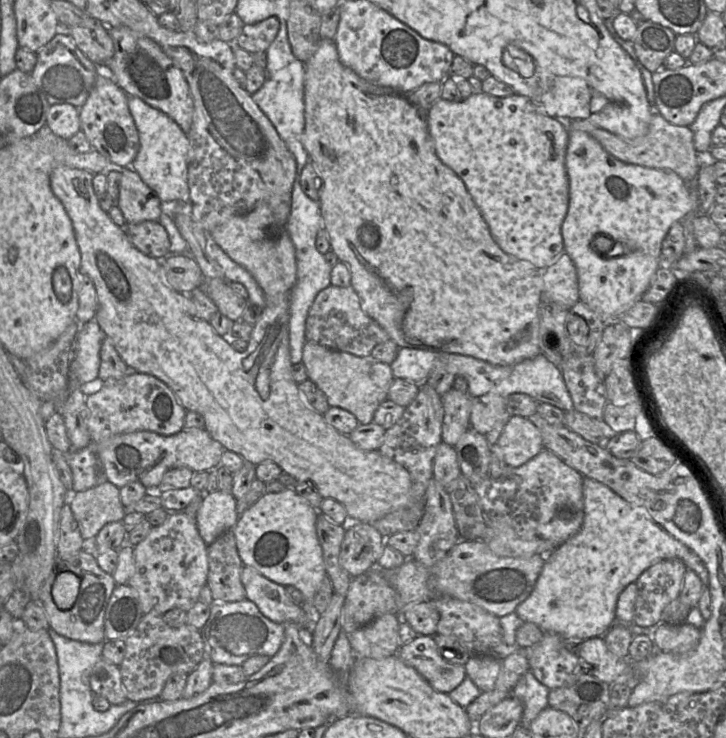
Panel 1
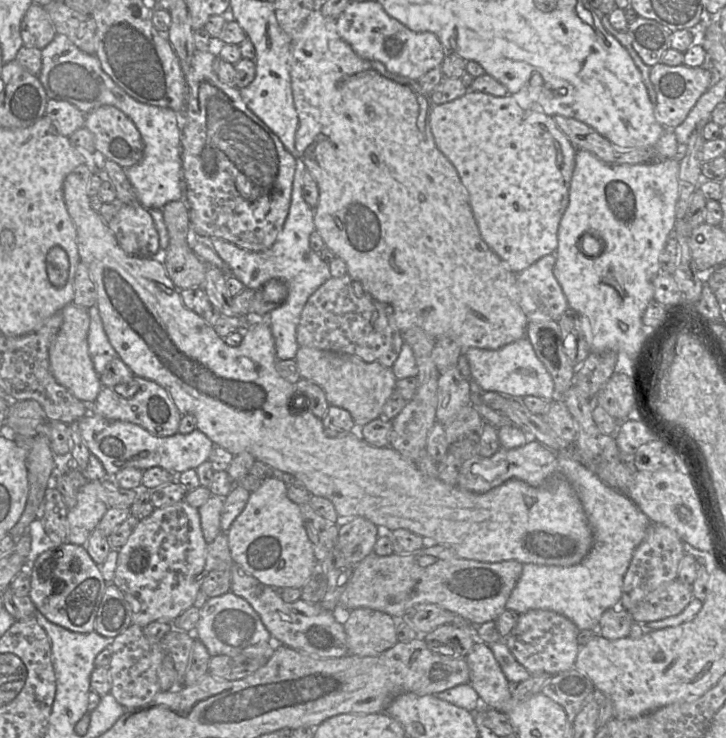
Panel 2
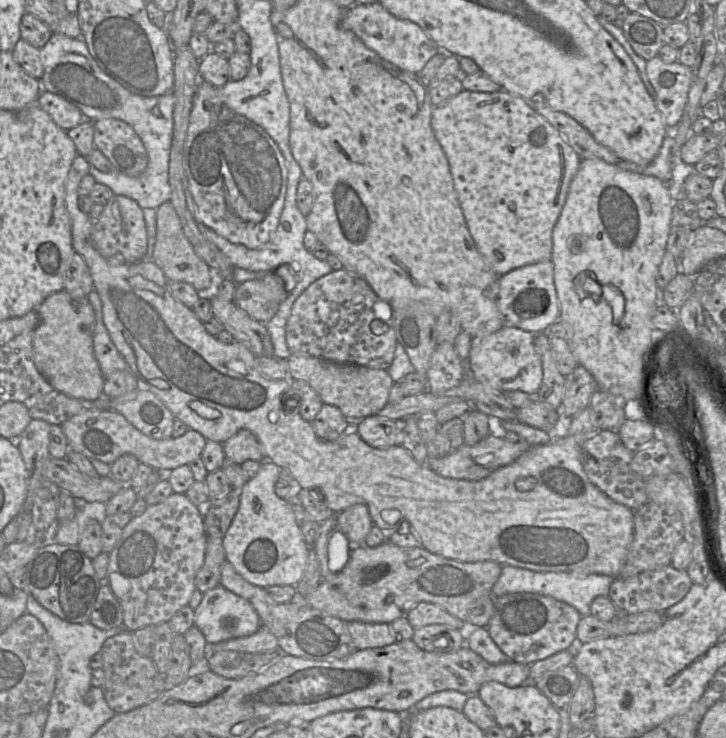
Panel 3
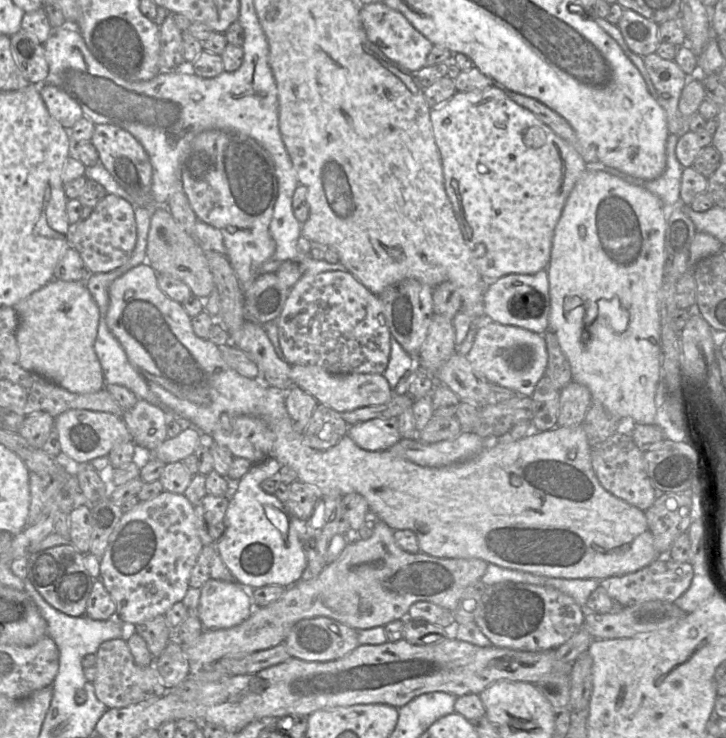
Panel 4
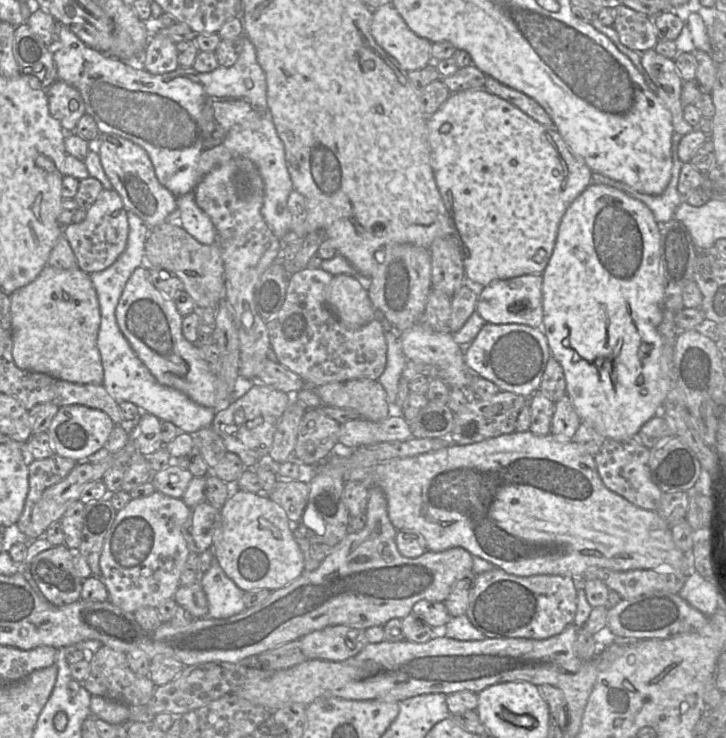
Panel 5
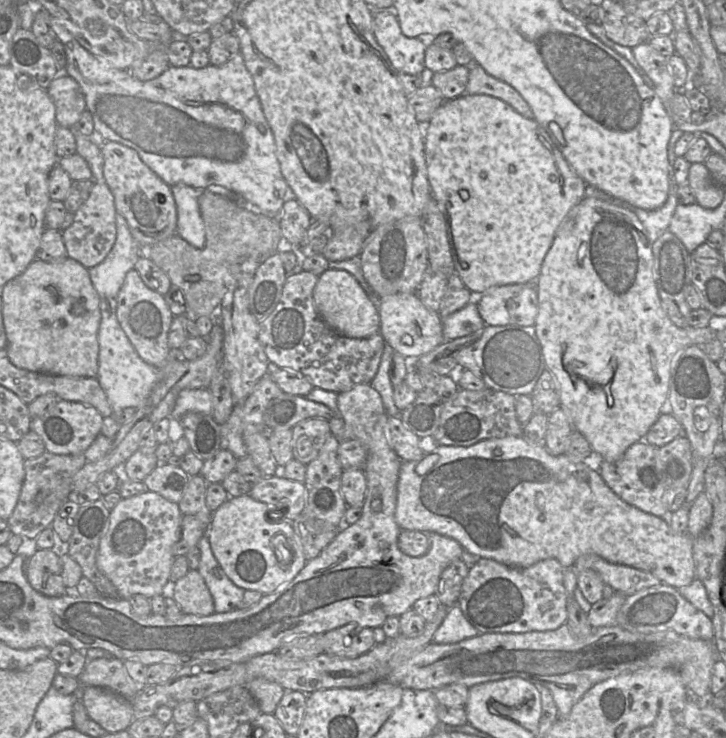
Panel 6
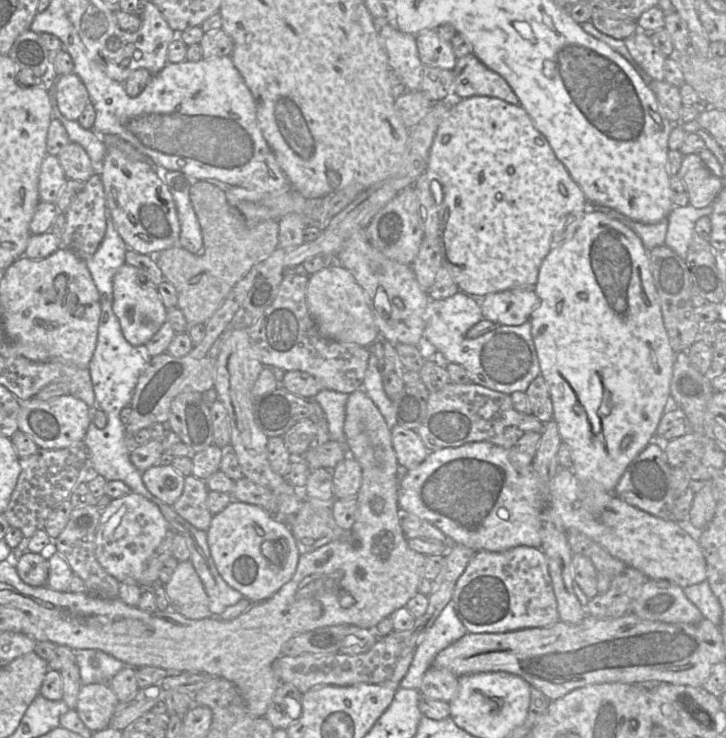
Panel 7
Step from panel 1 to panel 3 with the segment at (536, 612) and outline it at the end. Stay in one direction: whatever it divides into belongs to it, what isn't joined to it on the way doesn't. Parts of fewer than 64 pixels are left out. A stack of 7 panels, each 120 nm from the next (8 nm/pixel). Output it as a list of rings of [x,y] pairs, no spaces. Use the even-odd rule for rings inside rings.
[[[503,565],[501,575],[491,589],[498,598],[505,594],[533,593],[552,597],[574,607],[584,617],[590,615],[592,601],[598,596],[608,596],[614,578],[600,574],[579,572],[537,572],[524,568]]]

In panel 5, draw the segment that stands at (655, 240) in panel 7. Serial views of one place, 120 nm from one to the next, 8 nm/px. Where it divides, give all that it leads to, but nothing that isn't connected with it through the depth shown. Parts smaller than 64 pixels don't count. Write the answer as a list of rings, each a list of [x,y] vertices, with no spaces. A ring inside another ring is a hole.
[[[674,132],[672,136],[672,172],[669,184],[665,191],[660,195],[648,195],[635,191],[628,185],[610,179],[598,173],[592,173],[592,182],[594,184],[604,184],[615,187],[629,196],[645,203],[652,211],[658,224],[664,224],[674,218],[677,207],[682,202],[678,192],[678,180],[683,163],[678,157],[678,145],[683,135]]]

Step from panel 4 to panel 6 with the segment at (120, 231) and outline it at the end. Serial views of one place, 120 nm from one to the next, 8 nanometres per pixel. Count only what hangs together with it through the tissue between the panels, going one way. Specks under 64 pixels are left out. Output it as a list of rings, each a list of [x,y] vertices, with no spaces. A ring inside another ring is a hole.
[[[95,182],[88,199],[74,213],[73,223],[62,232],[68,257],[87,269],[101,263],[116,240],[116,213],[114,197],[107,184]]]

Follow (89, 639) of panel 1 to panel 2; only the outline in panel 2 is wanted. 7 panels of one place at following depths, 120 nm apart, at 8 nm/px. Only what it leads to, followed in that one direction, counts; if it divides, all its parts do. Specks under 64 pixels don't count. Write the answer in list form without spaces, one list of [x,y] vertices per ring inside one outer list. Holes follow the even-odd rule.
[[[63,543],[40,554],[29,567],[31,571],[29,597],[47,620],[73,632],[95,631],[95,621],[108,583],[85,546]],[[57,582],[65,584],[60,592],[55,590]]]

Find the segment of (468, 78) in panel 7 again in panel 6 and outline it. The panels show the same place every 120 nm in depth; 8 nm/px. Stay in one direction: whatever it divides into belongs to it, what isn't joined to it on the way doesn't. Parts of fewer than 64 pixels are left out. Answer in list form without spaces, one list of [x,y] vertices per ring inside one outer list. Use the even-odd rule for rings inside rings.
[[[479,64],[469,66],[469,79],[466,94],[488,95],[508,103],[525,118],[533,119],[534,113],[523,97],[509,84],[489,75]]]

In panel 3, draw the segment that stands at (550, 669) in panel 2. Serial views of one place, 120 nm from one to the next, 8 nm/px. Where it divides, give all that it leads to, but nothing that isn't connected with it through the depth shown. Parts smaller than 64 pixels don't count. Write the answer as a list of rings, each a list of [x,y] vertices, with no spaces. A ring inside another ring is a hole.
[[[513,593],[498,597],[486,627],[500,650],[520,664],[533,663],[577,645],[577,627],[582,616],[572,606],[552,597],[533,593]]]

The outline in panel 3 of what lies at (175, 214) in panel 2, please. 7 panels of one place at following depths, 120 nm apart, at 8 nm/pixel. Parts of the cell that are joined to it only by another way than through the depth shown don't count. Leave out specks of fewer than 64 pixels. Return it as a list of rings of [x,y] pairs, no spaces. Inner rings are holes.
[[[166,202],[156,209],[156,242],[152,260],[163,271],[170,282],[190,284],[199,293],[208,293],[215,286],[216,278],[214,272],[194,251],[170,202]]]

